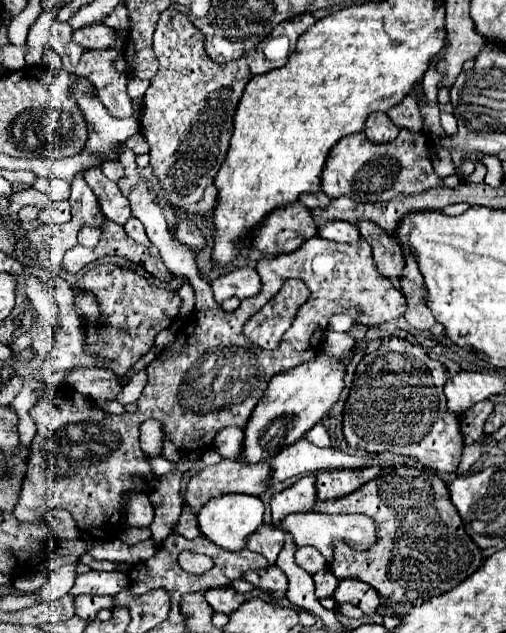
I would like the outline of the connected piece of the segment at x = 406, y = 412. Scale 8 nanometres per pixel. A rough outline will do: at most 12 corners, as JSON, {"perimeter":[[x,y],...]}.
{"perimeter":[[426,358],[354,374],[342,434],[362,452],[456,472],[462,418]]}

